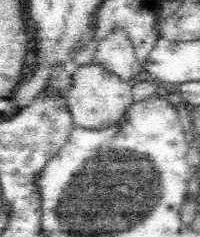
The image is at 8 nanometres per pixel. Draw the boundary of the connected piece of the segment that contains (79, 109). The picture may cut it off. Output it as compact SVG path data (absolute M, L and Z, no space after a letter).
M96 61L75 67L73 78L69 85L67 97L67 109L72 115L74 124L88 129L102 129L109 125L118 124L123 120L124 113L134 103L131 92L132 82L120 79L104 69Z

